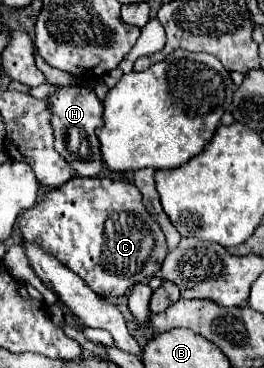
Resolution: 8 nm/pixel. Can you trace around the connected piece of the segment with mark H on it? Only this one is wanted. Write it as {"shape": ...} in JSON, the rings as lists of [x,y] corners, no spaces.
{"shape":[[[65,86],[59,88],[57,94],[49,96],[49,106],[53,110],[51,126],[55,130],[55,150],[75,168],[77,176],[97,178],[101,174],[109,174],[111,170],[105,170],[105,164],[101,162],[99,138],[95,134],[95,130],[103,126],[103,104],[95,92],[79,86]]]}

